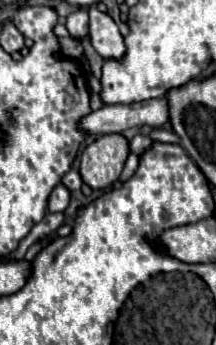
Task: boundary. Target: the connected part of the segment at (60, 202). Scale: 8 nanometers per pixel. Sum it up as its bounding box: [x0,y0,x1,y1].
[48,184,70,212]

